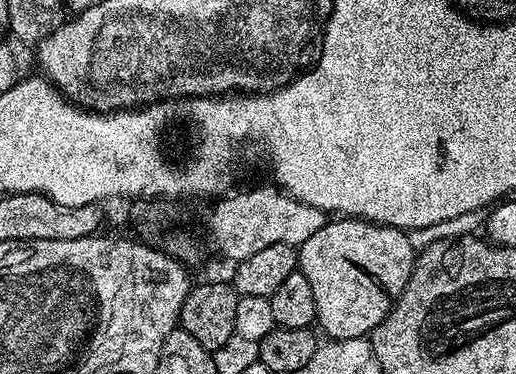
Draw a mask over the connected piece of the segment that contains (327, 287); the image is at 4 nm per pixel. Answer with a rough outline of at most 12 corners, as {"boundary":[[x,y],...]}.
{"boundary":[[331,219],[297,249],[330,340],[366,338],[408,286],[401,228]]}

